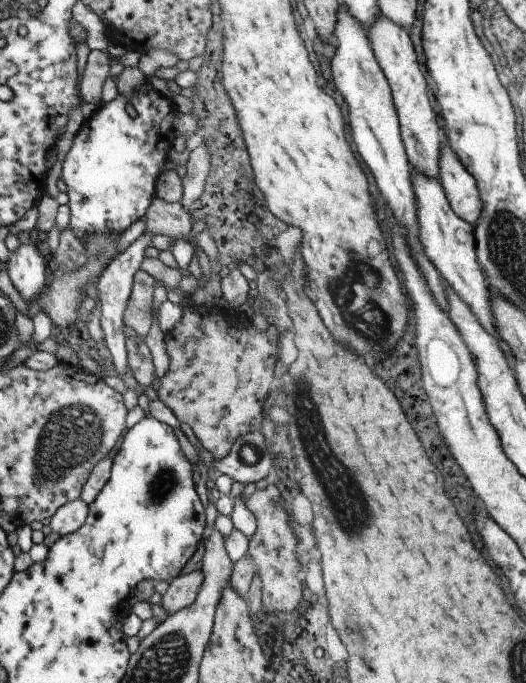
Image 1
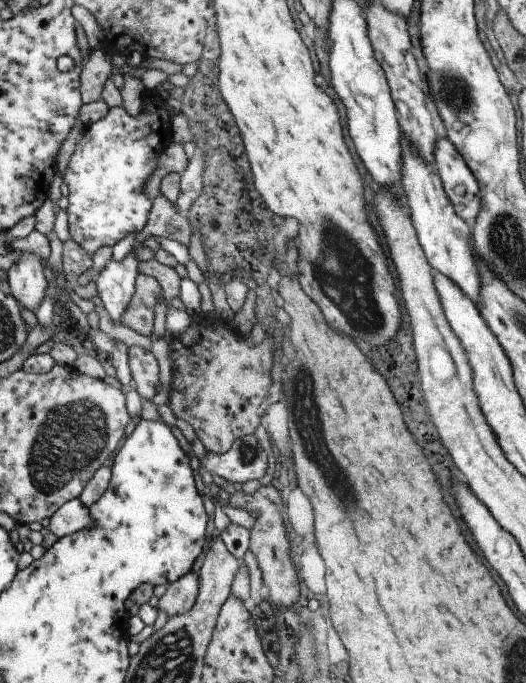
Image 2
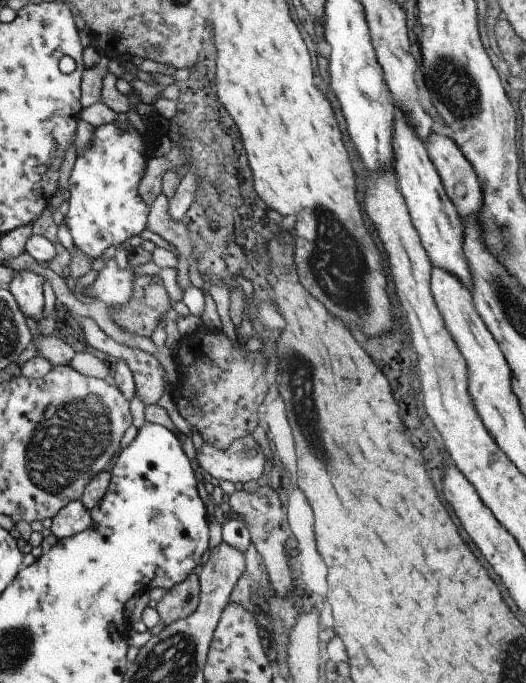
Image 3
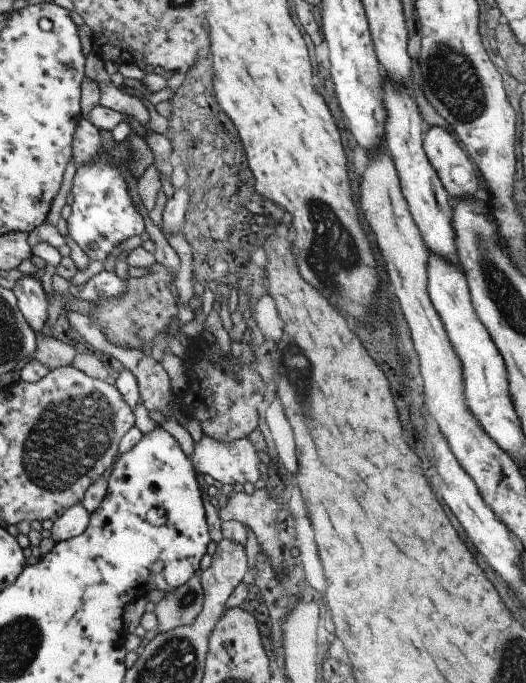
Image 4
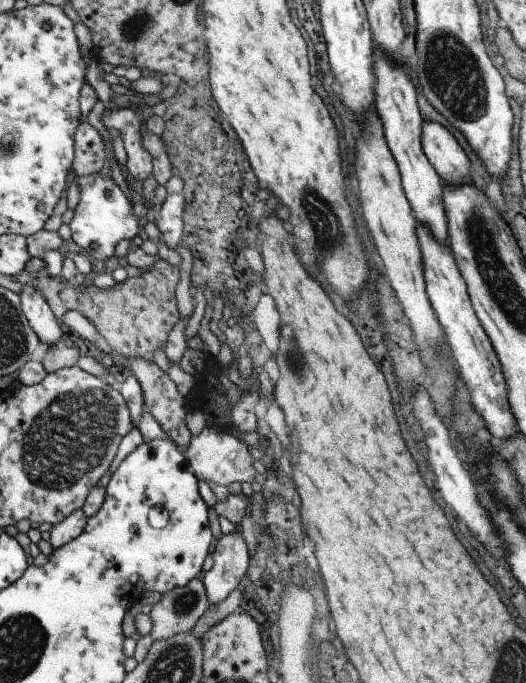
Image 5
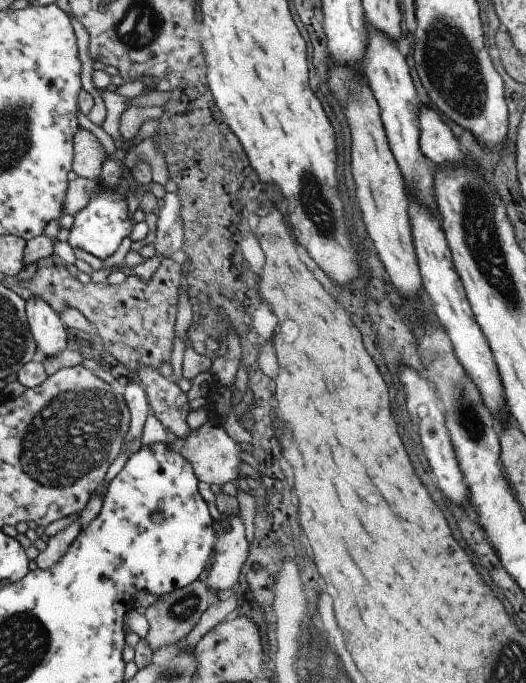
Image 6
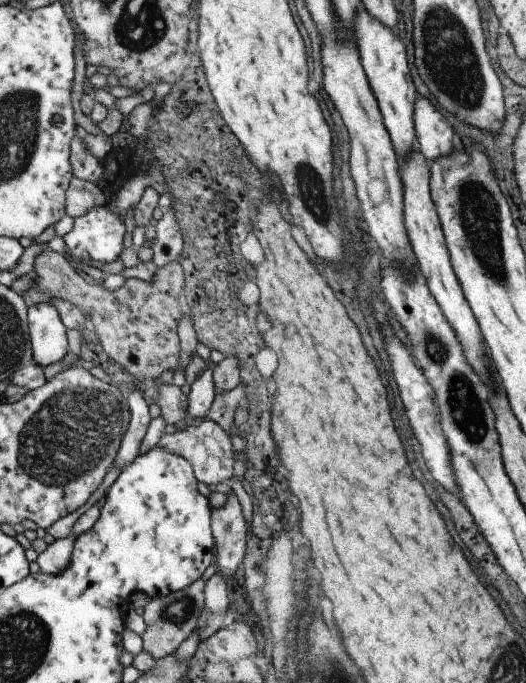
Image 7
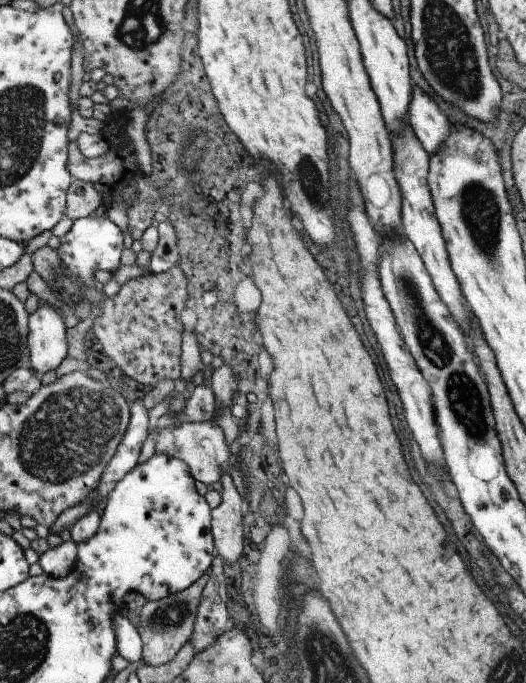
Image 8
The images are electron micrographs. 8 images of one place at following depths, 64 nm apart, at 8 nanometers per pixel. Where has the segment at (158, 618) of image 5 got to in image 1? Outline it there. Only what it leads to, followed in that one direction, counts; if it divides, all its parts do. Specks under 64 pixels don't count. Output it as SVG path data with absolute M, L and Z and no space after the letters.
M199 571L177 575L168 582L165 593L160 596L159 606L167 615L187 608L195 600L201 583L202 574Z

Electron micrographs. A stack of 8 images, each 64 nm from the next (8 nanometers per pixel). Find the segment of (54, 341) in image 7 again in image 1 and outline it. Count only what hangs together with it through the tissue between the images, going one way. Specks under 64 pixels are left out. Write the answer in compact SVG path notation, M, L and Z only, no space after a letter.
M28 233L17 235L20 245L8 253L6 273L20 297L29 304L46 288L46 258L37 253L37 248L28 239Z

